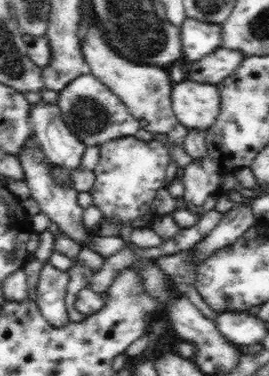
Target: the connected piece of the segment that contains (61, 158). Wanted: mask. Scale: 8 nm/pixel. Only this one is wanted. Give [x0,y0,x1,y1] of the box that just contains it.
[28,102,87,170]

